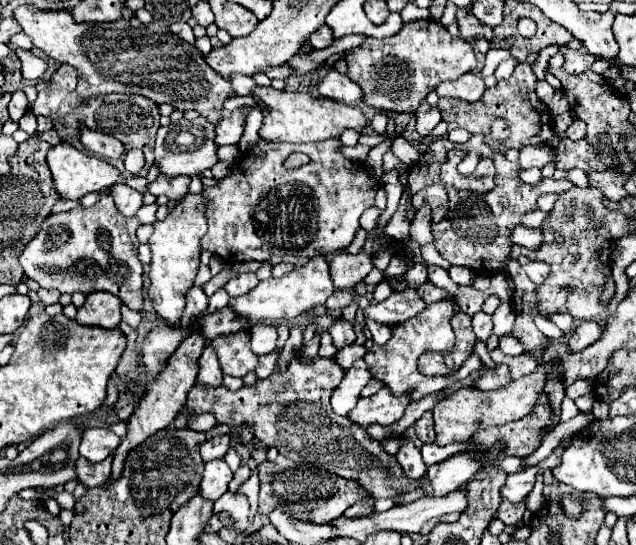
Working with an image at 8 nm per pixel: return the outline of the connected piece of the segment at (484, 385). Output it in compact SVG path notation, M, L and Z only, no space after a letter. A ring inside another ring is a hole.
M500 365L496 373L488 373L488 371L484 371L484 375L482 375L478 387L480 387L480 389L498 389L498 387L508 385L510 381L512 381L512 379L510 379L510 371L508 371L508 367Z

